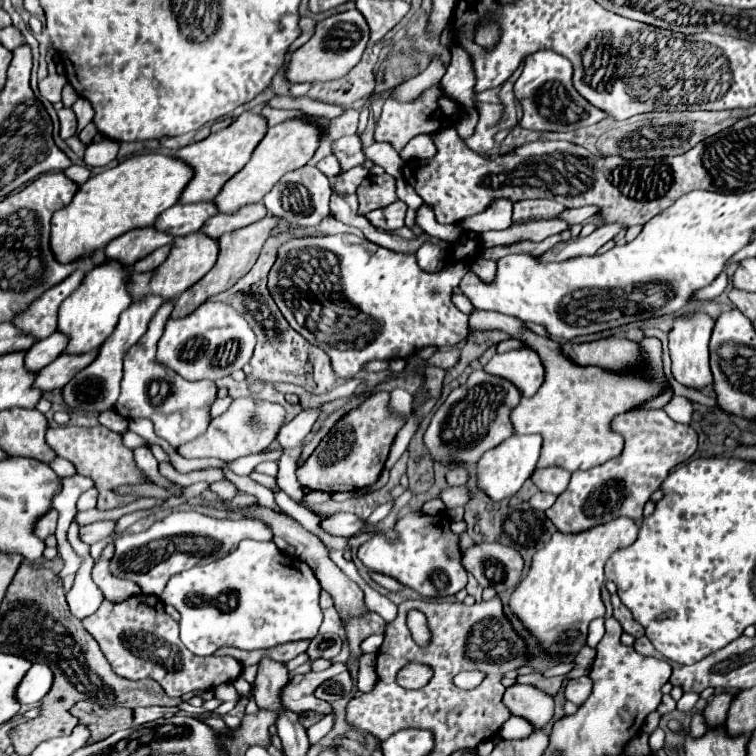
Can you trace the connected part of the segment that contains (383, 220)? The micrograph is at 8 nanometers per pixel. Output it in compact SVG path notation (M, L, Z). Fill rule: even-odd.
M396 201L392 203L390 207L386 209L378 209L378 211L372 211L368 215L368 221L382 229L382 231L396 231L400 227L404 227L404 217L406 217L406 203L402 201Z

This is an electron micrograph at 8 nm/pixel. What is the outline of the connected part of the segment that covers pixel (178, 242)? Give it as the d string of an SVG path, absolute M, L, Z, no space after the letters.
M202 231L190 233L186 237L176 237L170 249L168 259L150 273L130 273L128 277L128 289L134 297L134 301L144 299L146 295L160 295L162 299L176 299L186 289L190 289L198 279L202 279L216 263L218 257L218 243L204 235Z

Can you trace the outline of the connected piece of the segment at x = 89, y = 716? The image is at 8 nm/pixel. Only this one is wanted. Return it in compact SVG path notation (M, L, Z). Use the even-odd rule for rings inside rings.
M82 701L72 707L72 715L80 717L80 723L86 723L92 731L90 743L96 743L104 737L110 737L118 729L132 727L132 709L128 707L100 707L92 701Z

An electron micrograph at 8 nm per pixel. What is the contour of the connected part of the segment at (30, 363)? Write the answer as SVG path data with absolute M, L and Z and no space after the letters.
M54 331L50 337L40 339L34 347L26 351L26 367L30 371L40 371L54 359L58 359L68 343L68 335L62 335L60 331Z

